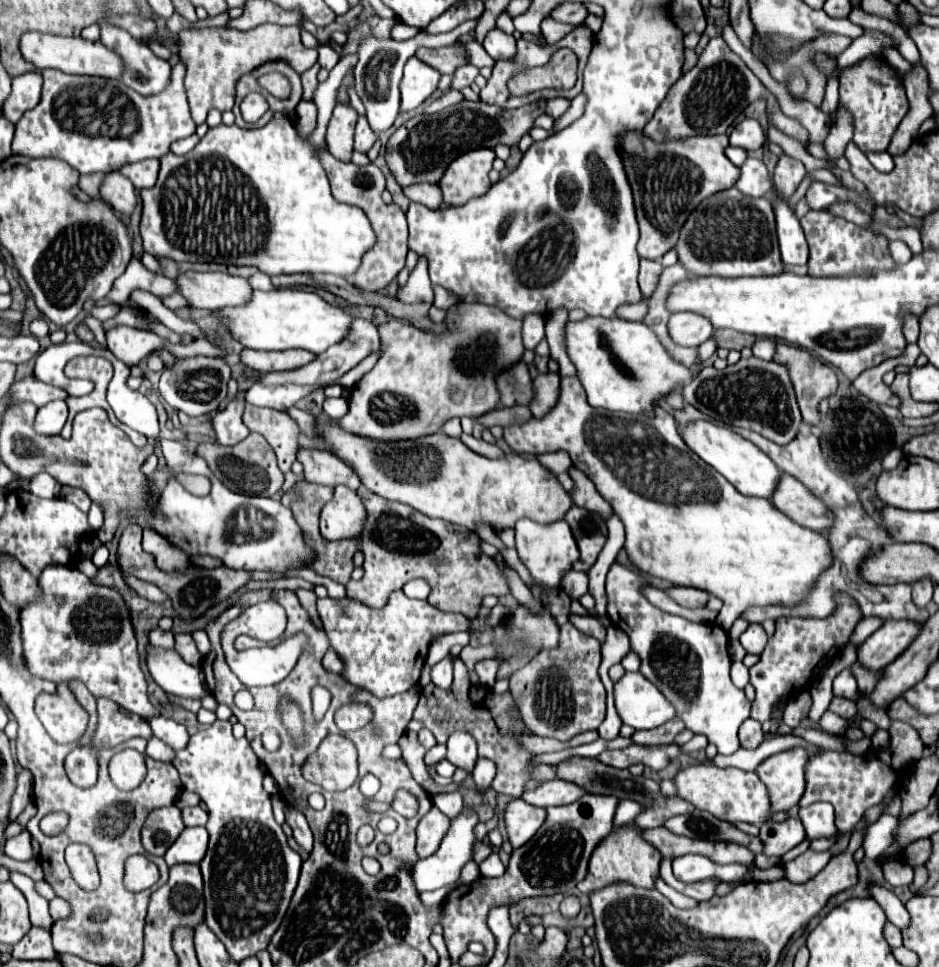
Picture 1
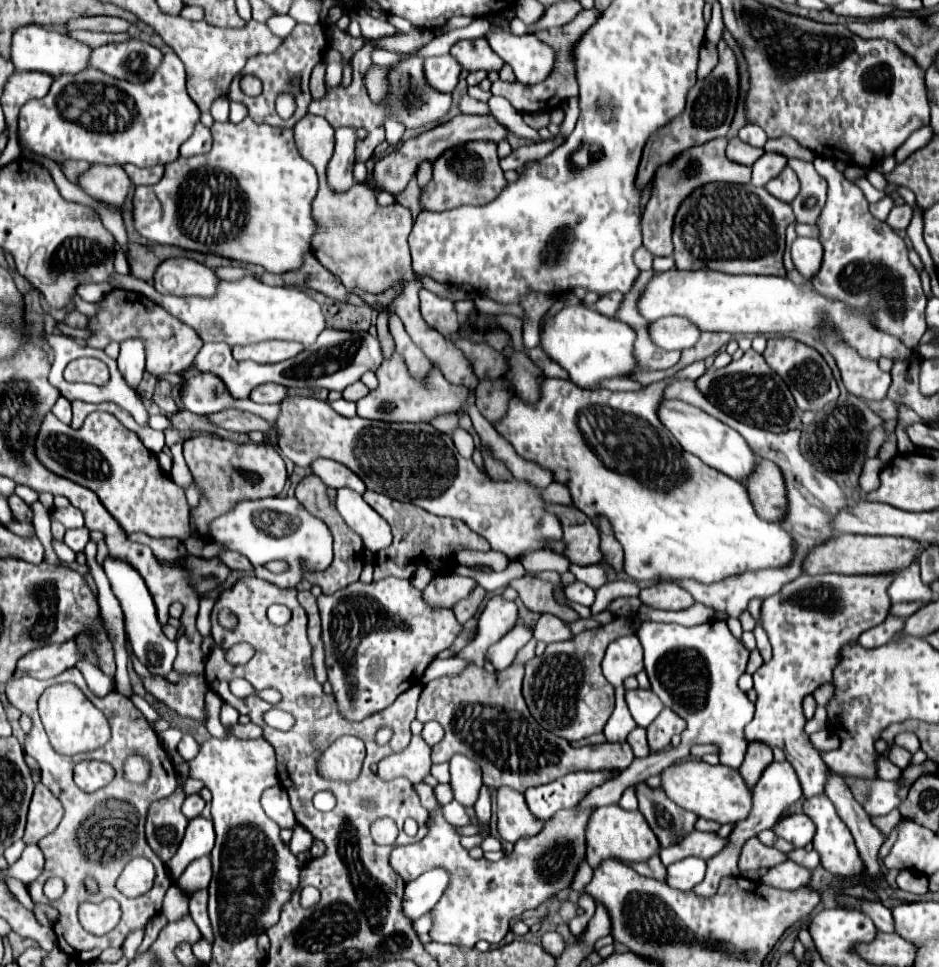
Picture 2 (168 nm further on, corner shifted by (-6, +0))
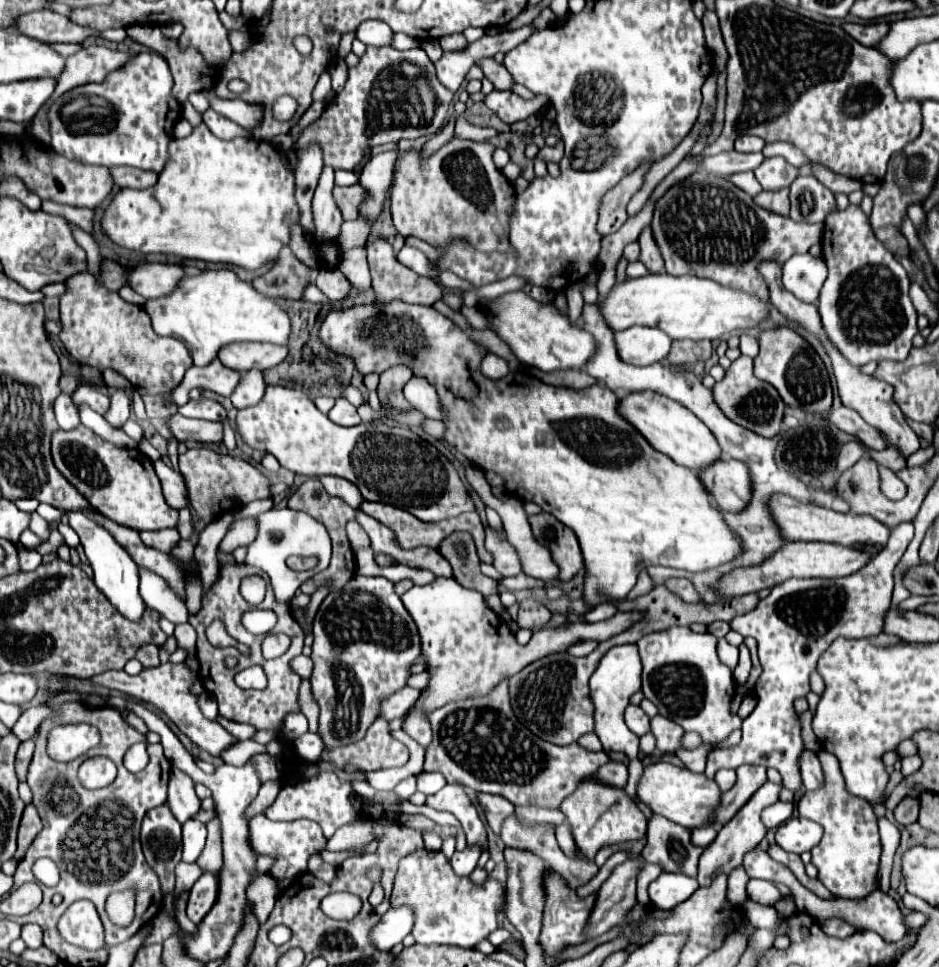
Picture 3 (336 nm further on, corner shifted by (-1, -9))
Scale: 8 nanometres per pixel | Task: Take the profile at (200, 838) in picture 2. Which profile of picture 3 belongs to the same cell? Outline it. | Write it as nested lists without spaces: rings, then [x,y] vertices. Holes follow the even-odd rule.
[[[188,819],[182,825],[182,843],[184,843],[182,861],[194,863],[200,857],[204,843],[206,843],[206,825],[196,819]]]

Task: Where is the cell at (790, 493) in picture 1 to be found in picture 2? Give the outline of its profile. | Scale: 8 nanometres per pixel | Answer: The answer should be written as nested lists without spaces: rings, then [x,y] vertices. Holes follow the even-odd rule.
[[[769,460],[759,462],[759,470],[755,470],[755,478],[745,482],[755,508],[761,518],[767,522],[783,522],[787,516],[787,486],[783,472],[777,464]]]

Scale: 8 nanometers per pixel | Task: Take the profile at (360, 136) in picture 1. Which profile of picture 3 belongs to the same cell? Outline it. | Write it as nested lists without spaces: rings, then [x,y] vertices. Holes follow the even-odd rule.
[[[368,47],[358,67],[349,69],[346,87],[336,93],[326,103],[322,115],[302,131],[296,147],[316,143],[324,153],[324,165],[352,171],[370,155],[374,145],[434,135],[448,119],[452,95],[454,93],[438,81],[436,67],[422,47],[408,51]]]

